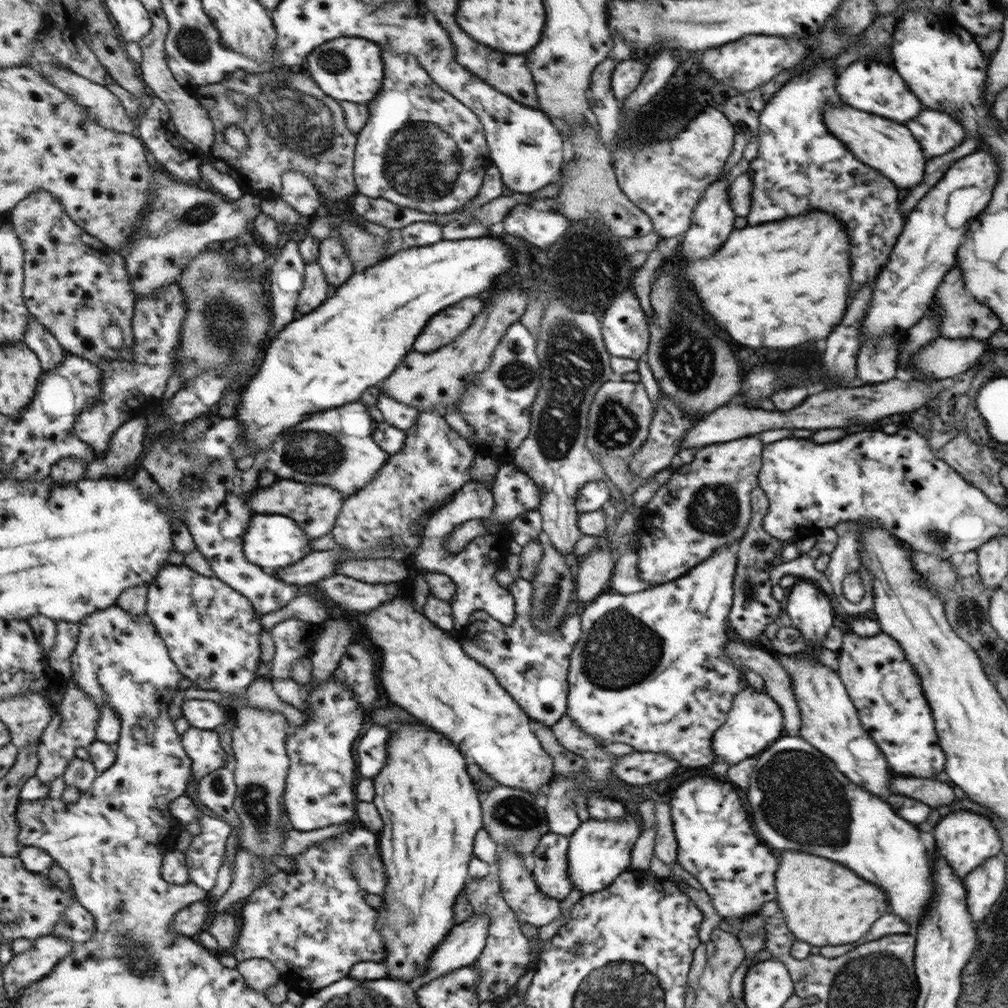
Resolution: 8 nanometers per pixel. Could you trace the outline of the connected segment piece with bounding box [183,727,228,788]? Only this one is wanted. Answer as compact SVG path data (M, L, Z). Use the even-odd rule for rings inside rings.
M190 727L190 730L183 736L183 742L185 743L186 750L190 753L190 756L194 759L194 768L193 768L193 778L191 779L191 782L193 780L196 780L198 782L198 788L199 788L199 782L204 778L207 777L211 772L214 772L215 770L224 768L226 766L226 760L228 760L228 752L222 748L222 742L220 742L220 734L218 732L215 732L214 730L204 730L198 727Z

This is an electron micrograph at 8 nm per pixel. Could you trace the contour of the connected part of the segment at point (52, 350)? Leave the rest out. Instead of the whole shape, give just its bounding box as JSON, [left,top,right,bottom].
[25,317,68,372]

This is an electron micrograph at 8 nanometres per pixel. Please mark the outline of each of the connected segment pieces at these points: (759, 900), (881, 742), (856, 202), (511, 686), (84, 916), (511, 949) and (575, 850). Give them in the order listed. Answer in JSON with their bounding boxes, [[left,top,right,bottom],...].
[[669,776,780,919],[837,628,945,776],[747,62,906,300],[455,577,582,727],[52,900,98,945],[462,873,531,1003],[568,810,640,895]]

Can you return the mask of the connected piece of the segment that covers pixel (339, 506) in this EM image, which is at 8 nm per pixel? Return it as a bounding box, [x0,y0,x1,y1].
[250,478,346,540]

